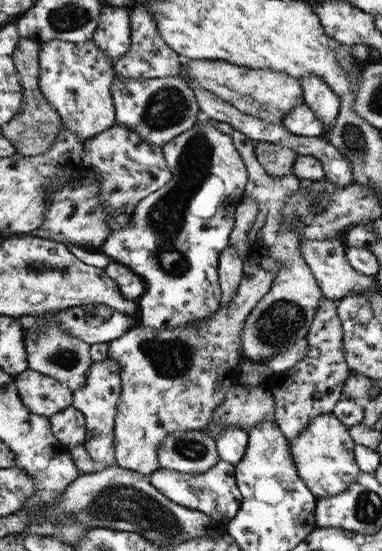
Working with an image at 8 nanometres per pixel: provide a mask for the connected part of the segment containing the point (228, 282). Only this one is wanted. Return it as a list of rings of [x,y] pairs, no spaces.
[[[231,244],[224,249],[220,257],[219,282],[221,285],[221,306],[229,304],[237,293],[244,276],[244,261],[239,258]]]

